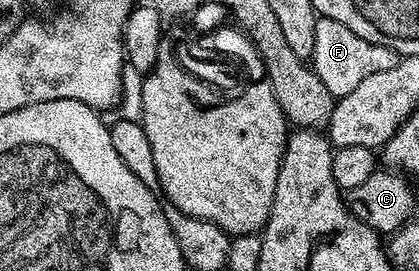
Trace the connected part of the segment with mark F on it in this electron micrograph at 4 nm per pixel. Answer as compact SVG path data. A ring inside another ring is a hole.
M326 16L315 22L311 67L315 74L319 74L323 86L327 86L327 90L335 98L351 94L351 90L355 90L355 86L359 86L359 82L363 82L363 78L369 75L379 74L379 70L391 70L391 66L395 66L398 59L395 50L382 44L367 42L367 38L359 38L359 34L347 30L343 22L335 22Z

